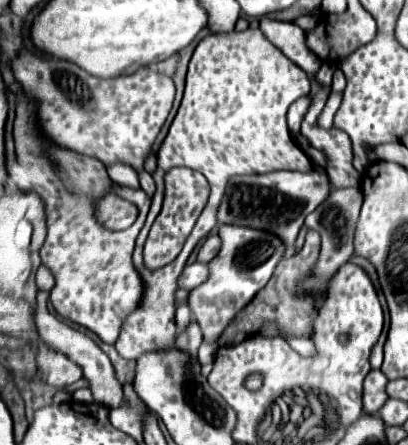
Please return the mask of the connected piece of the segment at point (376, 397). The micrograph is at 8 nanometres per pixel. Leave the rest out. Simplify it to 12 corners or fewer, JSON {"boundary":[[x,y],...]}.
{"boundary":[[379,369],[365,377],[363,413],[375,415],[387,401],[387,377]]}

